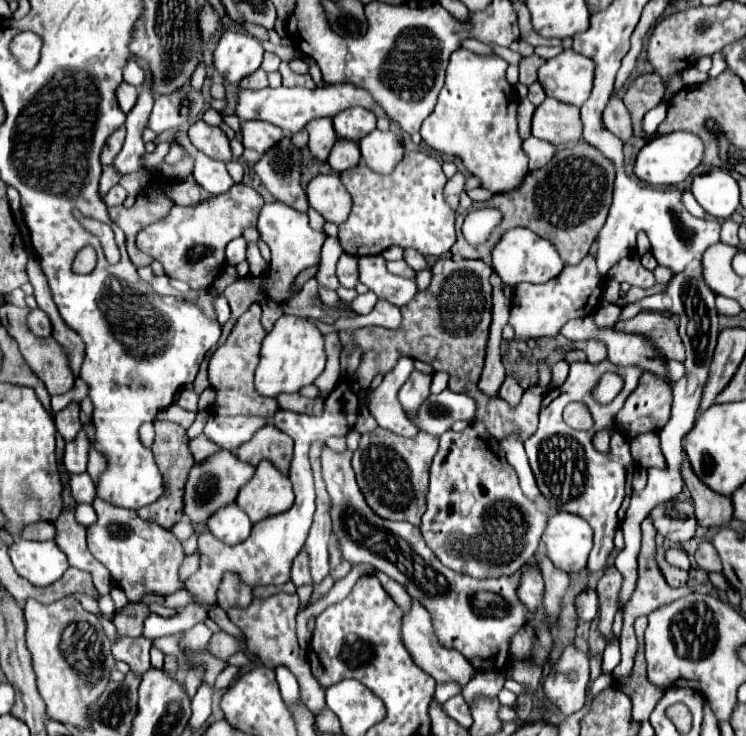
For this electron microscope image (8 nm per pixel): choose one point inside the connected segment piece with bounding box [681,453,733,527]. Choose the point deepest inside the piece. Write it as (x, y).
(712, 509)

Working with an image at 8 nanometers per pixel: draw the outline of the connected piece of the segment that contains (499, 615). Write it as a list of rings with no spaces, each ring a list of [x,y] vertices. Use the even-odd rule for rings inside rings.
[[[325,447],[321,453],[323,481],[331,497],[333,535],[343,551],[343,559],[355,559],[355,565],[369,563],[377,571],[387,573],[431,613],[435,633],[445,647],[463,653],[475,669],[501,671],[507,663],[509,641],[525,623],[523,605],[515,595],[521,573],[517,571],[511,577],[497,579],[473,579],[445,567],[427,547],[417,527],[405,521],[381,519],[371,511],[371,507],[367,507],[367,501],[355,483],[351,455],[351,451],[335,453],[329,447]],[[497,655],[499,663],[481,665],[483,659],[495,659]]]

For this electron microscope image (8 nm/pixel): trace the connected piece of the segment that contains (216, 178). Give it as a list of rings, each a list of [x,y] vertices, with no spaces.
[[[181,131],[177,137],[177,143],[185,143],[185,147],[191,151],[191,155],[195,157],[195,171],[193,177],[195,181],[209,191],[211,195],[221,195],[225,191],[229,191],[233,187],[233,179],[229,177],[227,169],[223,163],[215,161],[215,159],[207,159],[203,153],[199,153],[187,139],[187,133]]]

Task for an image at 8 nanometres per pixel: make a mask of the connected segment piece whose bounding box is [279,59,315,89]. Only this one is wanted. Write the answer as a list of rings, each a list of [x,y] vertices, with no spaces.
[[[287,59],[281,61],[281,67],[279,67],[281,75],[283,75],[283,85],[285,87],[307,87],[307,89],[315,89],[315,83],[309,75],[297,75],[289,69],[289,63]]]

